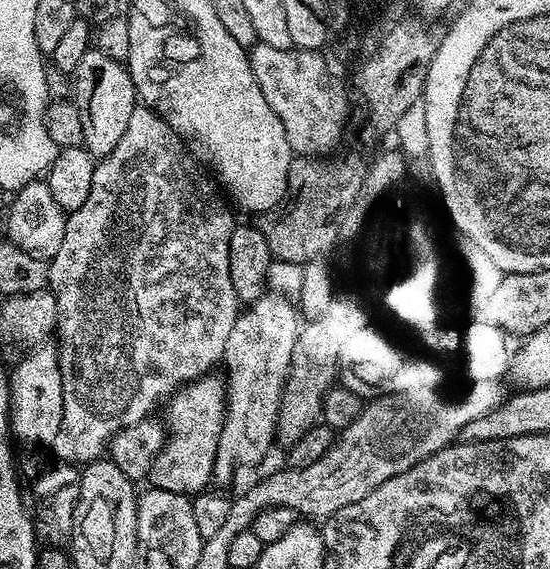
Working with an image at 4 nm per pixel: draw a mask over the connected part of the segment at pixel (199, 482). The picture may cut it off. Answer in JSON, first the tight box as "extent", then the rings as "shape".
{"extent":[147,375,226,495],"shape":[[[206,375],[178,389],[164,406],[167,436],[147,478],[152,488],[188,495],[201,494],[210,488],[226,408],[226,378],[217,376]]]}

